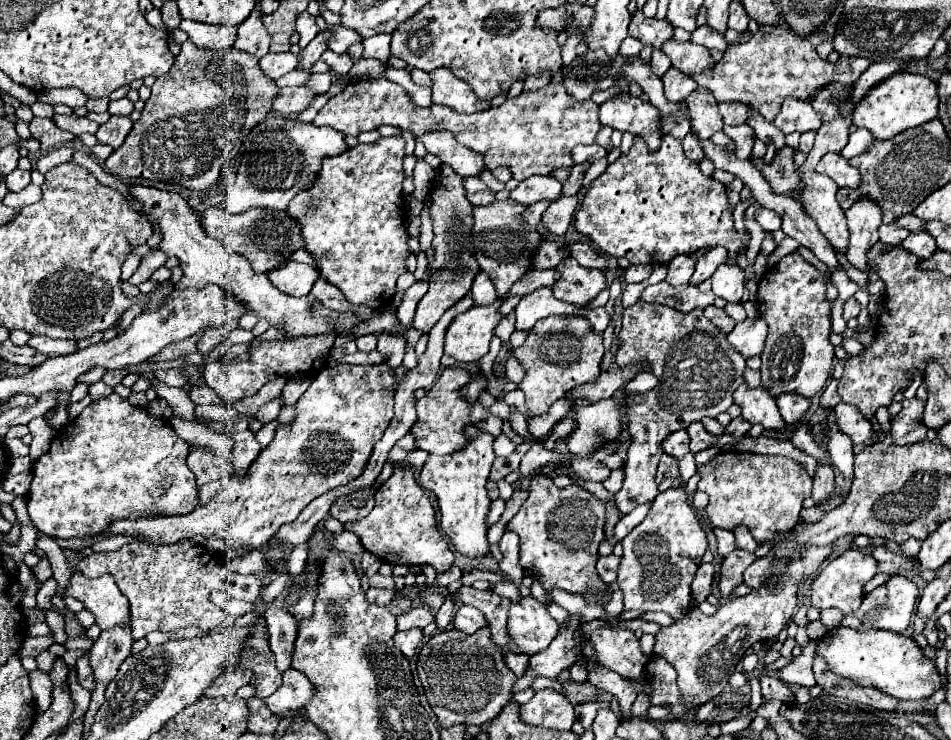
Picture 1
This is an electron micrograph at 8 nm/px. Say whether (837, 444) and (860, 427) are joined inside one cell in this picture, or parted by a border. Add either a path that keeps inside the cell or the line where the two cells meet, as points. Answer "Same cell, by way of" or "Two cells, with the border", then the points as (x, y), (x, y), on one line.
Two cells, with the border (834, 409), (834, 420), (838, 430), (847, 437), (850, 437), (850, 440), (855, 445)

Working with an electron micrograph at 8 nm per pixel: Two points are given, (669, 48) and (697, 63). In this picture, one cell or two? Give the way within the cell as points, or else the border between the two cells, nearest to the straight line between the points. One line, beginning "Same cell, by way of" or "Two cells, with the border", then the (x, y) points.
Same cell, by way of (685, 50)

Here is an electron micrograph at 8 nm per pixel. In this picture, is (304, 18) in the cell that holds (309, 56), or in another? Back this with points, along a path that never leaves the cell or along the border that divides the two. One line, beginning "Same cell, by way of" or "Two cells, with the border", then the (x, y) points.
Two cells, with the border (302, 49), (304, 49), (321, 31)

